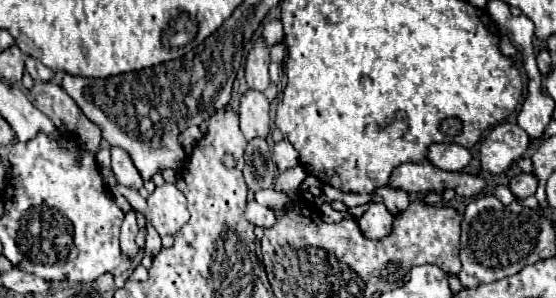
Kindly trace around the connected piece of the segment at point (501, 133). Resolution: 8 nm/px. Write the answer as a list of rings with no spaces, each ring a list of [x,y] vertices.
[[[499,123],[481,143],[481,167],[489,173],[505,171],[529,149],[529,137],[519,125]]]

